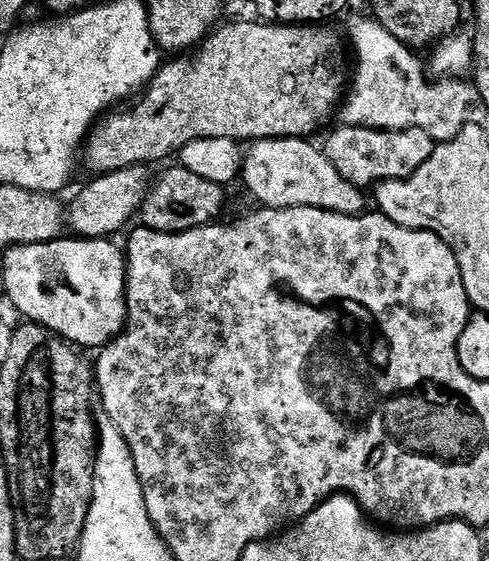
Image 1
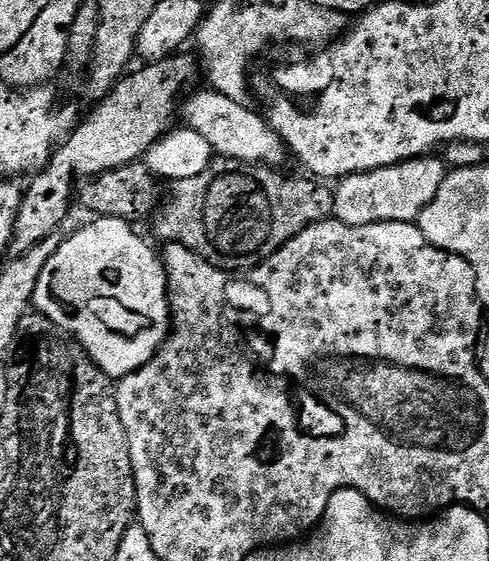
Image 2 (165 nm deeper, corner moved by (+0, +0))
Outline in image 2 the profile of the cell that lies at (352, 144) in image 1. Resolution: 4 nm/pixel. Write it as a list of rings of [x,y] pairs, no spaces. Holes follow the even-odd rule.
[[[435,155],[420,156],[416,160],[404,160],[401,164],[386,166],[369,172],[359,172],[353,176],[343,177],[334,188],[334,216],[346,226],[368,226],[378,222],[419,221],[424,207],[438,194],[438,186],[442,186],[446,175],[446,167]]]

